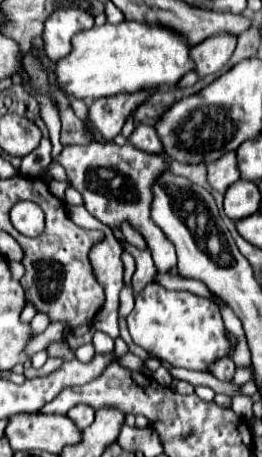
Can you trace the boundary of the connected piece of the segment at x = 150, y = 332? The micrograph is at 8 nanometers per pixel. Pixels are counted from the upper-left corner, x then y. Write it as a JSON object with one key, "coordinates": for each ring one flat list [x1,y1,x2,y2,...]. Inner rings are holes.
{"coordinates":[[156,280,146,284,144,290,136,294,136,306,126,320,132,342,172,366,206,370,216,362,216,358,230,356,234,348,228,338,228,330,224,328,220,308,214,302,192,292,168,290]]}

